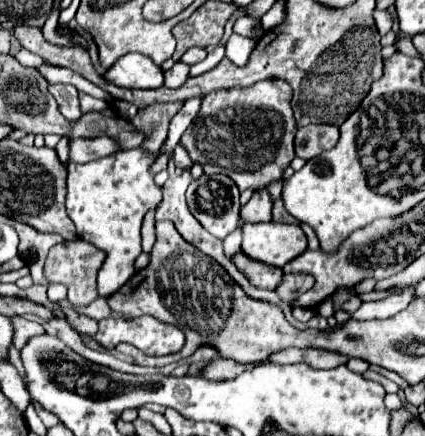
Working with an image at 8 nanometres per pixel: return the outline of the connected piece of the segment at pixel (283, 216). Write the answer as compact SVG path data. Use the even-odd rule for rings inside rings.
M277 198L273 204L273 220L275 222L285 222L285 224L299 224L299 220L295 220L283 206L283 200Z

